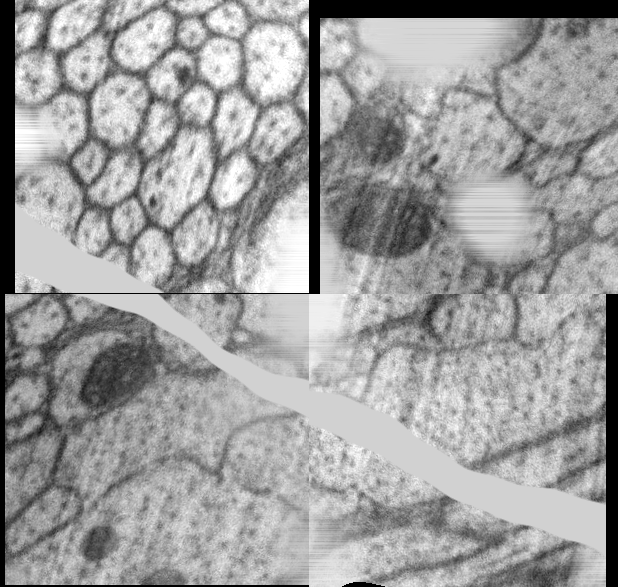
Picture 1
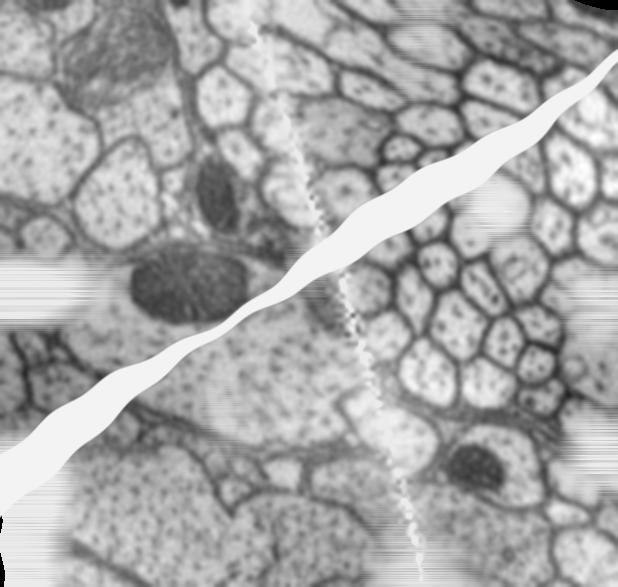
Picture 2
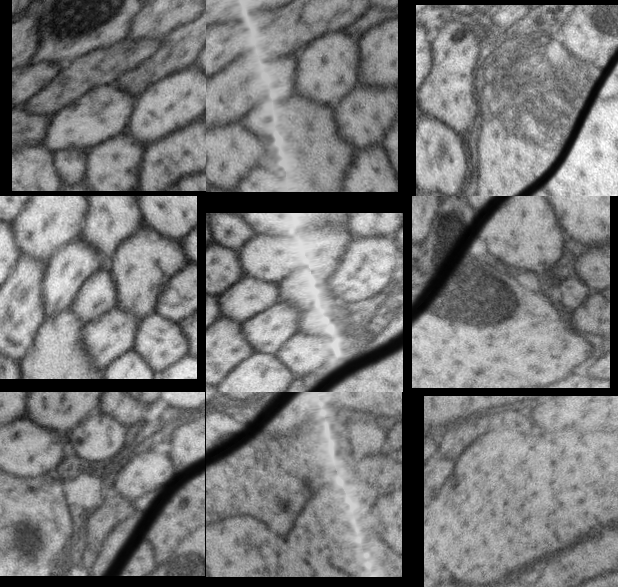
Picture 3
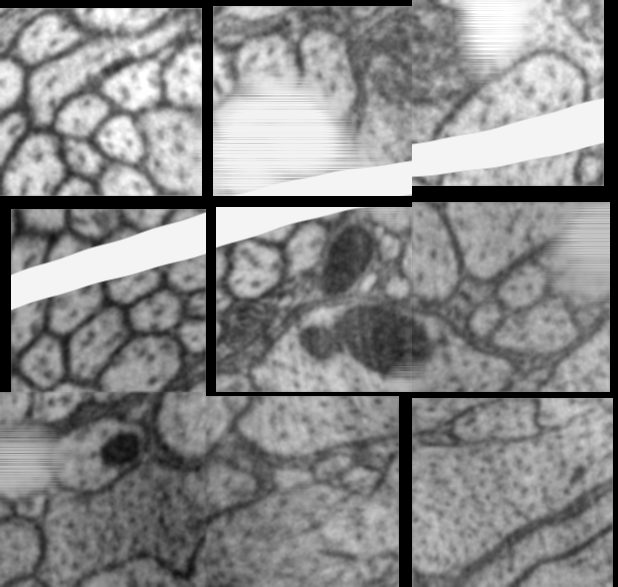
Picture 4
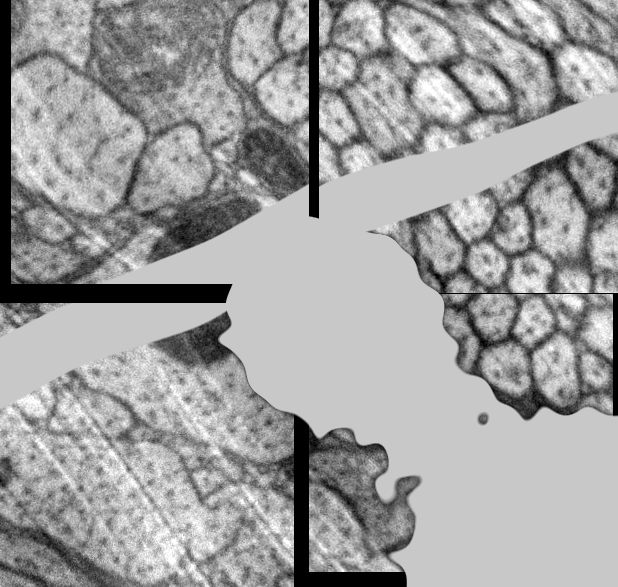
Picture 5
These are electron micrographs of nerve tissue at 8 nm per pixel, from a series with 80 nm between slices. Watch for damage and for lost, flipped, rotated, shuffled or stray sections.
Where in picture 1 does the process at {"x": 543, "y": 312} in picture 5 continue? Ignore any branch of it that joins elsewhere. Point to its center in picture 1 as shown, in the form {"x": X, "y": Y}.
{"x": 127, "y": 223}

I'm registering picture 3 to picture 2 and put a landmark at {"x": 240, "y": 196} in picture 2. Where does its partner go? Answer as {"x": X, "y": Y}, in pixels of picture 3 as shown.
{"x": 431, "y": 242}

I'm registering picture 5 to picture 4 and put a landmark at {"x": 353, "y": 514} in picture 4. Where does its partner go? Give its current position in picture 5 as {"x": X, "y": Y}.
{"x": 218, "y": 514}

